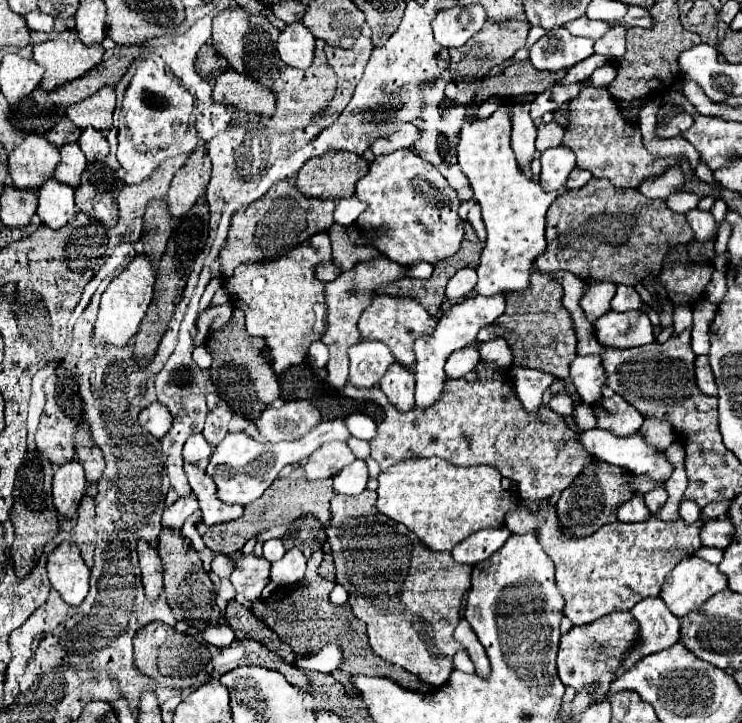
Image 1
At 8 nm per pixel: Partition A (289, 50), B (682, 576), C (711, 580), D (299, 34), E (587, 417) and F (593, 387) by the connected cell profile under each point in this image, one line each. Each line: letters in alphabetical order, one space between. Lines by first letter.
A D
B C
E
F

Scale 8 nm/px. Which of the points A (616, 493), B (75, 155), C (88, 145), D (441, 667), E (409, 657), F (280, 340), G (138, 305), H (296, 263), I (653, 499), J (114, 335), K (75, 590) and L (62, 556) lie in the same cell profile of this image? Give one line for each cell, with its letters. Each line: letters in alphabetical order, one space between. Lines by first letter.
A
B
C
D E
F H
G J
I
K L

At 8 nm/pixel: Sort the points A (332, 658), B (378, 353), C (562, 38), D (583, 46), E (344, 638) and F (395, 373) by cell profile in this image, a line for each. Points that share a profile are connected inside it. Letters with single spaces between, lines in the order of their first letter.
A
B
C D
E
F

